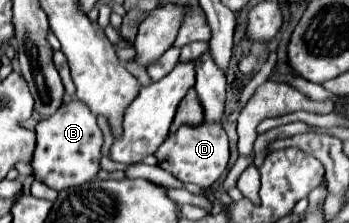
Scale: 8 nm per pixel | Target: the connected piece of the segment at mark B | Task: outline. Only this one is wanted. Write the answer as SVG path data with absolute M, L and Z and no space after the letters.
M77 99L69 105L61 105L55 115L43 119L35 127L37 147L33 153L33 177L57 191L83 185L97 177L101 169L101 145L103 133L95 115Z

